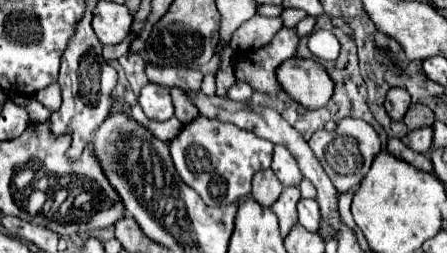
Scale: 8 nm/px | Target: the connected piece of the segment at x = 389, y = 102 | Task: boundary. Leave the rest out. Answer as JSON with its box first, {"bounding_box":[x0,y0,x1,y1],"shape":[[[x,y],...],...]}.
{"bounding_box":[384,87,410,121],"shape":[[[394,87],[394,89],[390,89],[390,93],[386,95],[384,107],[386,107],[388,115],[390,115],[394,121],[402,121],[402,117],[406,115],[406,109],[410,107],[410,95],[406,93],[406,89]]]}

